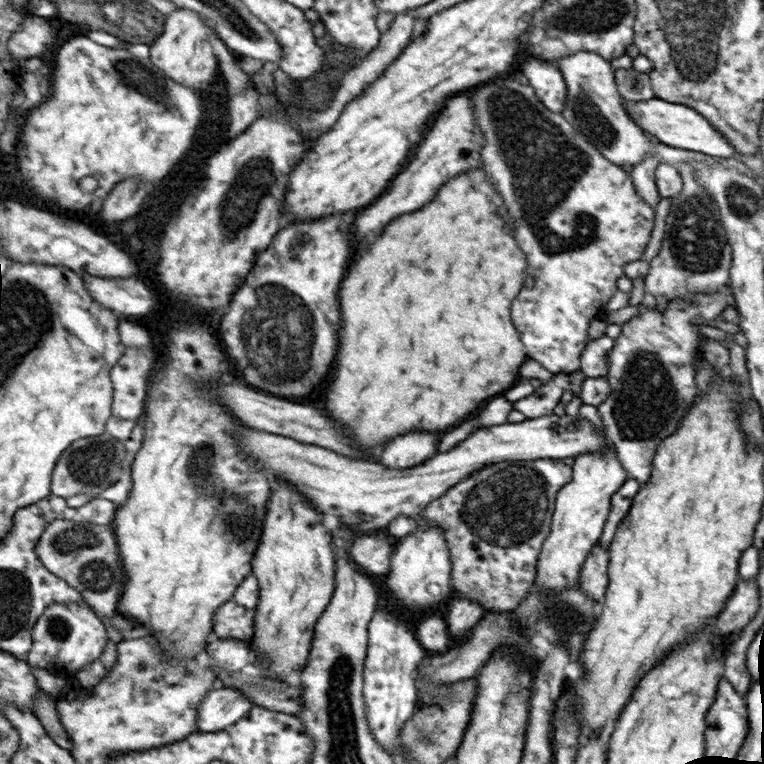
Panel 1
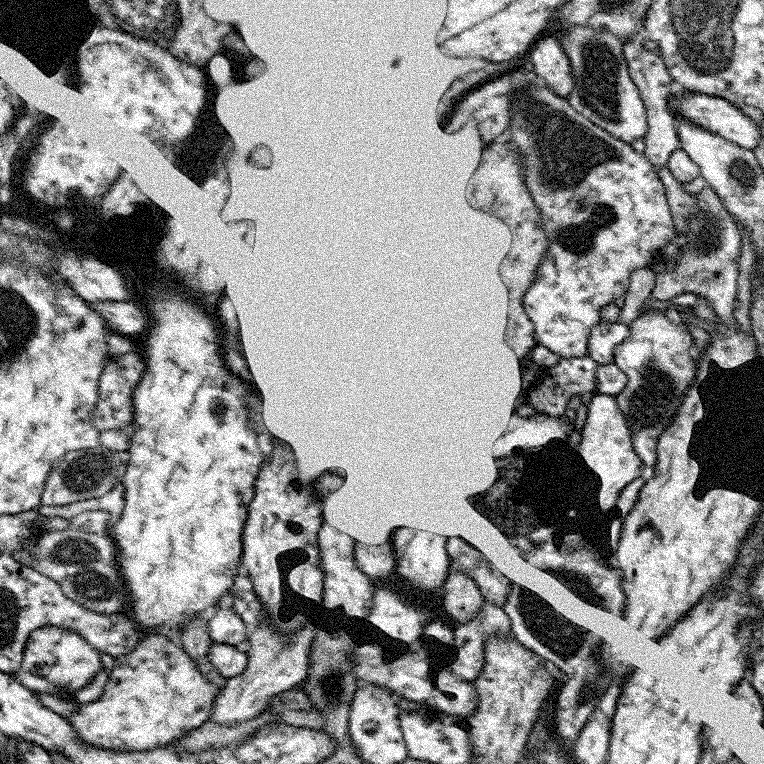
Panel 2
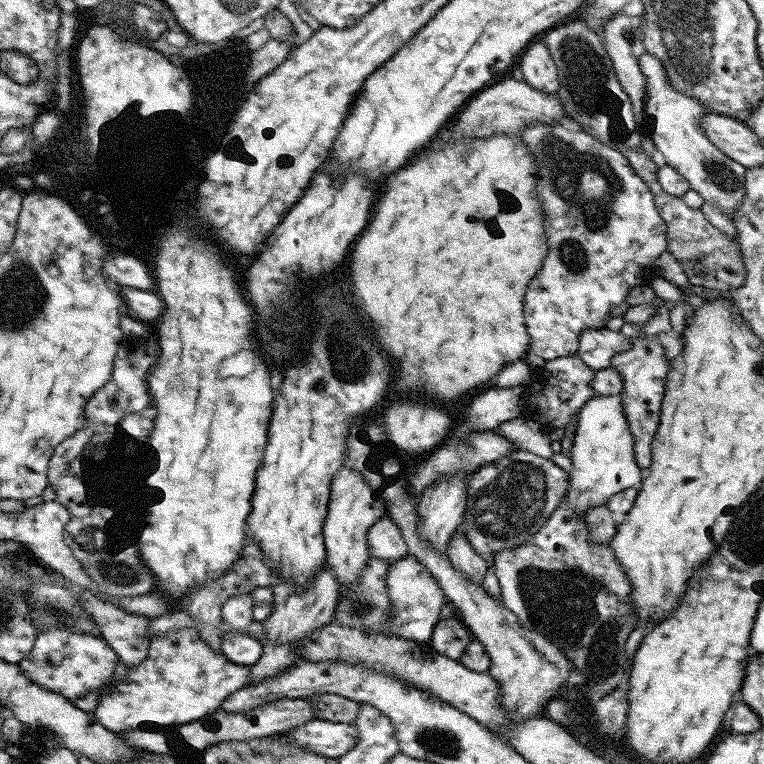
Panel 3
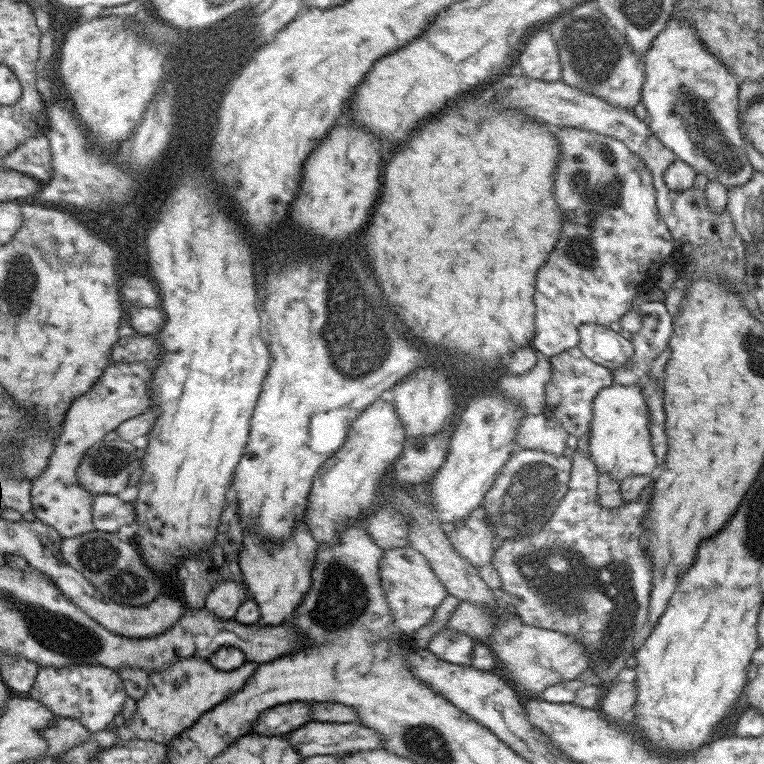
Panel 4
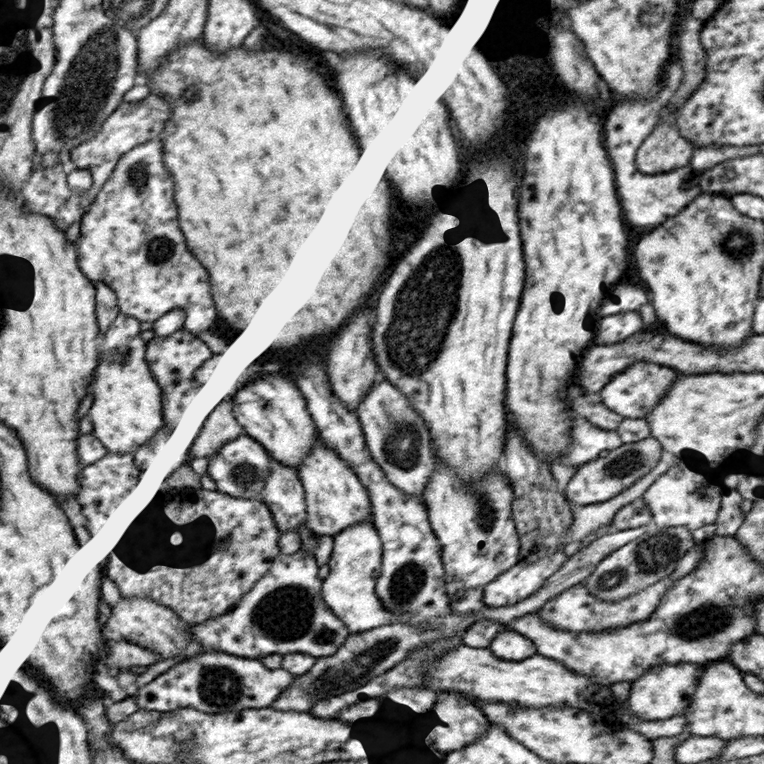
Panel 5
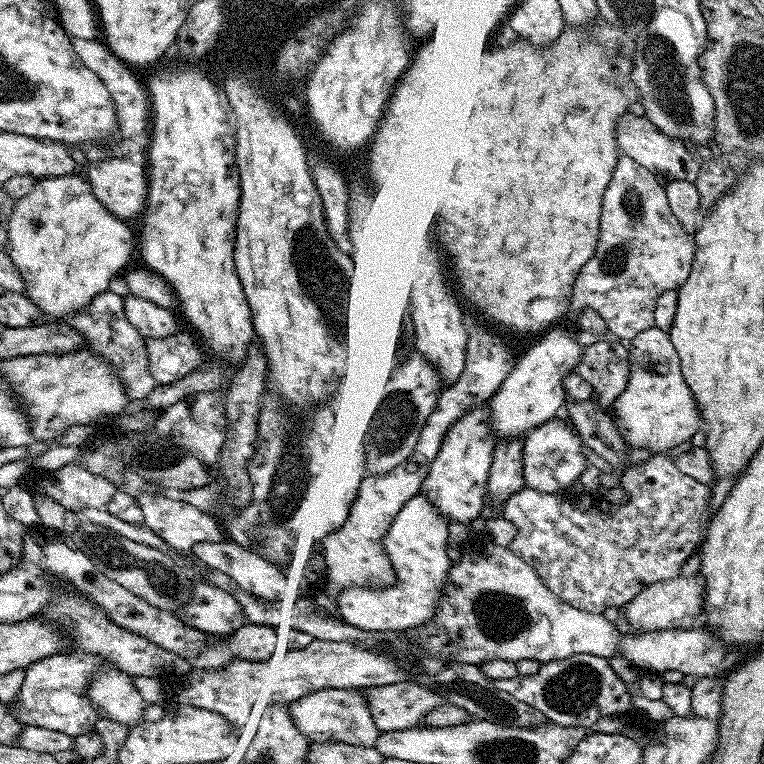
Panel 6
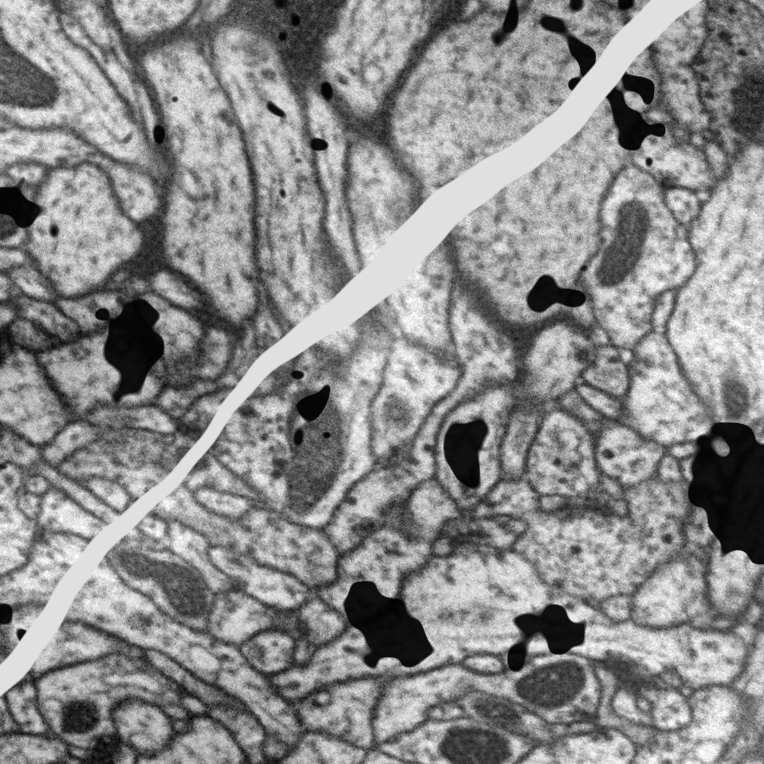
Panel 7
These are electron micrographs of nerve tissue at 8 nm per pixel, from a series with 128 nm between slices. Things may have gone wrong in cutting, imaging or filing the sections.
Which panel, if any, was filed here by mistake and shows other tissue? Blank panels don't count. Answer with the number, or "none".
none

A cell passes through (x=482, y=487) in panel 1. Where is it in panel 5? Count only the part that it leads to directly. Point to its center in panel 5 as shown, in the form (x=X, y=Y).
(x=239, y=469)

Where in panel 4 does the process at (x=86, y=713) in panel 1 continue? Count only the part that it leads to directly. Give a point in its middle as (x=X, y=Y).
(x=172, y=701)

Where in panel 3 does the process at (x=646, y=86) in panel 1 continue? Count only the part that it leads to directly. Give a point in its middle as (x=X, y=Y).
(x=624, y=36)

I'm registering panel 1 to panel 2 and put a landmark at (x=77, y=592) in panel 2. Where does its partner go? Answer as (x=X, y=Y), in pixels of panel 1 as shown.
(x=88, y=580)

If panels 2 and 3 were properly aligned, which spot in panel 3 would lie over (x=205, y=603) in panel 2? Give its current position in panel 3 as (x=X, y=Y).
(x=214, y=593)

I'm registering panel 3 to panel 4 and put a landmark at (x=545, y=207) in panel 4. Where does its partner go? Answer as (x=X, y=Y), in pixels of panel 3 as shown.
(x=544, y=214)

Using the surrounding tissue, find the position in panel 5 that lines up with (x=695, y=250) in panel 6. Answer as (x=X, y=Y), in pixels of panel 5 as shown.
(x=71, y=240)

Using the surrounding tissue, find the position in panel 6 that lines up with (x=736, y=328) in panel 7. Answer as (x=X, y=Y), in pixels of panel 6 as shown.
(x=739, y=322)

